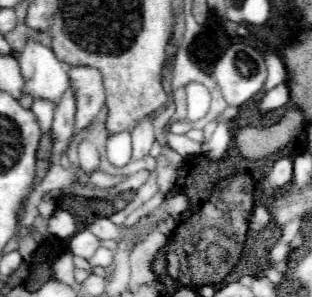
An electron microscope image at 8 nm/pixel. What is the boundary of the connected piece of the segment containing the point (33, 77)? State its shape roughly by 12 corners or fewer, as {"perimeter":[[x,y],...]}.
{"perimeter":[[28,41],[18,55],[24,95],[58,105],[70,87],[52,49]]}

